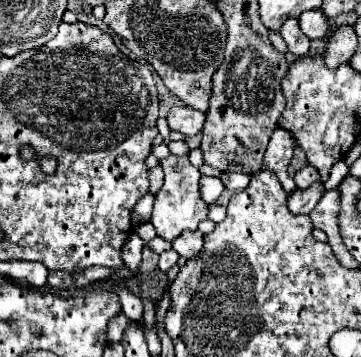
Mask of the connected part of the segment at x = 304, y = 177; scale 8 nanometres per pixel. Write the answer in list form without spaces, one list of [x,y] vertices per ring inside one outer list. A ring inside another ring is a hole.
[[[304,166],[296,176],[294,176],[294,182],[296,182],[296,186],[298,188],[308,188],[308,186],[312,186],[314,182],[320,182],[320,174],[316,172],[316,168],[312,168],[312,166]]]

